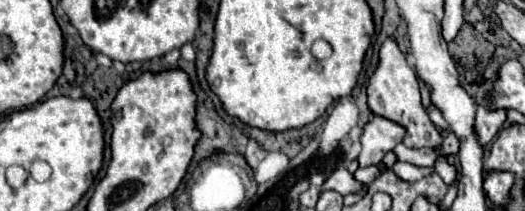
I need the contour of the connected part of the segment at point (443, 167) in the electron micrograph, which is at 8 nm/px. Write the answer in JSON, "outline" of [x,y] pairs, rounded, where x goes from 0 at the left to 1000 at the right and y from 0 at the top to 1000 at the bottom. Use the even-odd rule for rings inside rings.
{"outline":[[[848,744],[832,754],[829,801],[832,801],[832,820],[840,829],[840,848],[844,848],[851,877],[855,877],[855,867],[863,867],[863,858],[874,839],[874,801],[870,801],[870,791],[863,791],[863,782],[855,782],[855,773],[848,763]]]}

